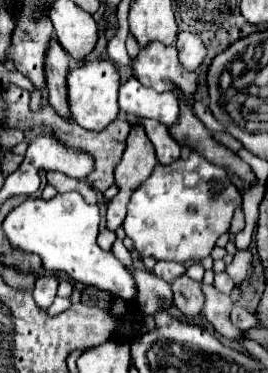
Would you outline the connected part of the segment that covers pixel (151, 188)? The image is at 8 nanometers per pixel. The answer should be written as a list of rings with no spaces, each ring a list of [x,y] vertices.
[[[191,151],[187,157],[179,157],[171,165],[155,165],[151,177],[131,195],[123,229],[141,257],[155,257],[157,261],[201,261],[209,257],[215,241],[229,231],[233,211],[239,205],[241,193],[227,177],[227,171],[219,165],[211,165],[205,157]]]

